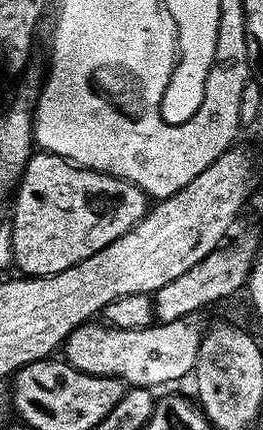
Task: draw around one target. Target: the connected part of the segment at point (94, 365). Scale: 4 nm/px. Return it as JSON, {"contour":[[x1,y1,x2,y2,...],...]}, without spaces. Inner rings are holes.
{"contour":[[192,312,180,320,165,324,156,322,151,328,138,330,118,330,103,322,87,322,69,334,62,345,62,352,65,352,67,363,86,374,116,376,133,388,156,390,159,384,180,380,195,369,206,331,206,324,200,318,200,312]]}

